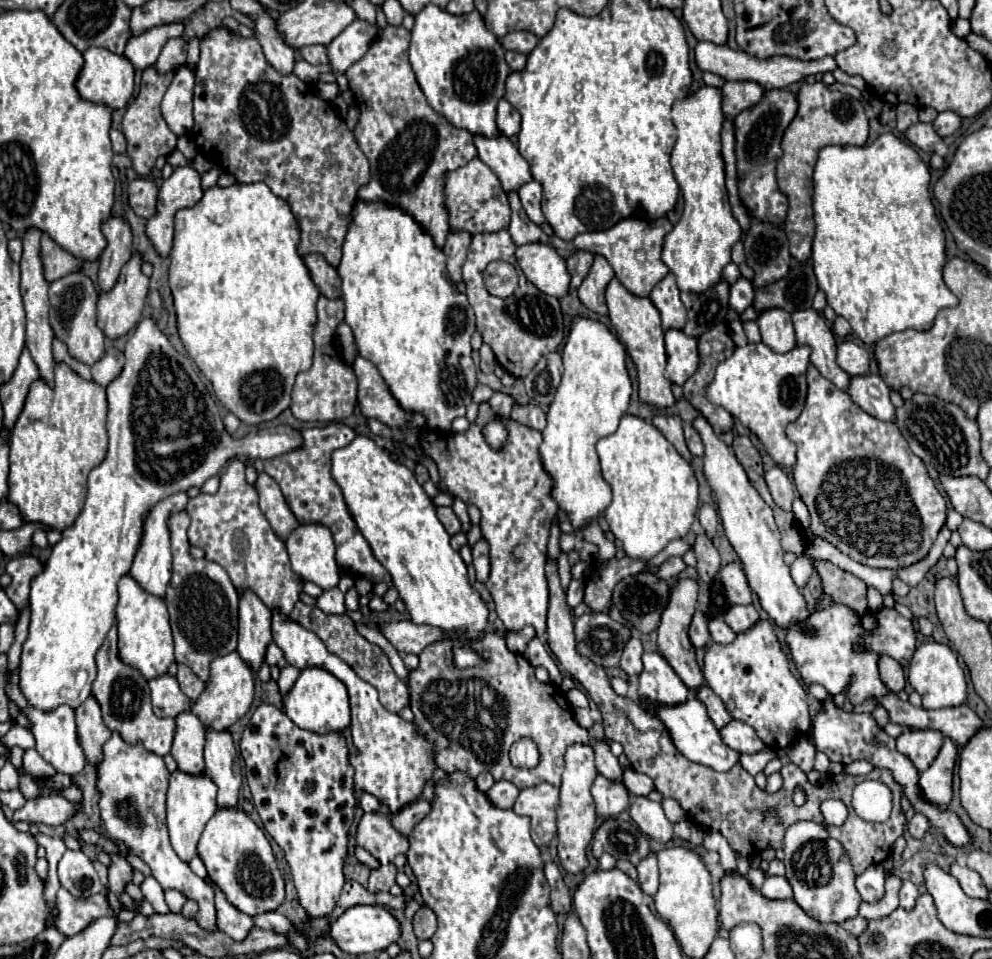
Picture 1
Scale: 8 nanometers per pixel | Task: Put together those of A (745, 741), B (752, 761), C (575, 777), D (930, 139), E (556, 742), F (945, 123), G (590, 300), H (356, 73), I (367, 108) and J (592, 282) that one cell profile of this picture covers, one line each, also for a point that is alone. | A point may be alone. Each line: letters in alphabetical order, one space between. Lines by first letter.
A
B
C
D
E
F
G J
H I

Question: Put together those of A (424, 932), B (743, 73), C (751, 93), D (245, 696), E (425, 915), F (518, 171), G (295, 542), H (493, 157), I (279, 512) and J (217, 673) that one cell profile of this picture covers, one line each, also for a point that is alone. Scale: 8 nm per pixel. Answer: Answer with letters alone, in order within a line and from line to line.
A E
B
C
D J
F H
G
I

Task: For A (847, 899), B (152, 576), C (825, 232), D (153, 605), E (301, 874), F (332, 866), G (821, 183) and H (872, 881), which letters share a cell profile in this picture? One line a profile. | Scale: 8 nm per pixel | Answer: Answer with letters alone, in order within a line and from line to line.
A
B
C G
D
E F
H

